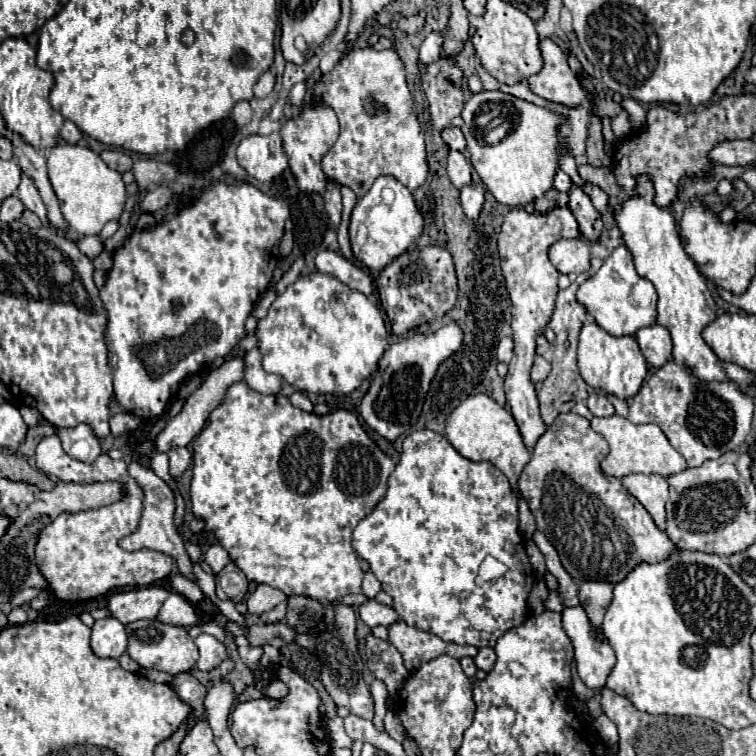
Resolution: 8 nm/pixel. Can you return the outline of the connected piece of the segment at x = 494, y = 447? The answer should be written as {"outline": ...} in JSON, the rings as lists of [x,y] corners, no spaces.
{"outline":[[[486,394],[468,396],[448,416],[448,420],[446,420],[446,438],[468,460],[474,460],[474,462],[490,460],[500,472],[504,472],[504,476],[508,478],[513,492],[518,497],[519,529],[521,535],[525,540],[531,540],[532,534],[536,530],[536,522],[534,522],[534,516],[530,514],[528,502],[521,496],[517,484],[522,468],[530,460],[530,450],[524,446],[522,436],[518,432],[518,426],[514,422],[512,414],[504,406],[494,402],[490,396],[486,396]]]}

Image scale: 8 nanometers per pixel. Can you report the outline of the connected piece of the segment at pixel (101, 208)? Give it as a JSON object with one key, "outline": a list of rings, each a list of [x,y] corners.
{"outline":[[[68,142],[56,144],[48,154],[48,178],[60,200],[60,210],[70,224],[70,230],[78,236],[100,234],[104,224],[118,220],[124,210],[126,188],[120,174],[108,168],[104,160],[90,148]]]}

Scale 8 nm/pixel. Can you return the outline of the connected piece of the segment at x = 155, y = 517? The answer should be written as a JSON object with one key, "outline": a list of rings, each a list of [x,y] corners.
{"outline":[[[130,462],[128,464],[128,472],[130,476],[138,482],[138,486],[144,490],[144,512],[142,512],[142,520],[140,520],[140,526],[134,534],[122,538],[122,546],[126,550],[138,550],[138,548],[150,548],[150,550],[158,550],[158,552],[168,552],[172,554],[172,558],[176,560],[178,564],[178,570],[184,578],[192,580],[192,582],[198,582],[196,576],[194,576],[194,566],[190,562],[190,556],[184,548],[184,542],[180,540],[178,532],[176,532],[176,526],[174,526],[174,494],[172,490],[166,486],[166,482],[162,478],[158,478],[152,468],[146,468],[146,466],[140,466],[138,462]]]}

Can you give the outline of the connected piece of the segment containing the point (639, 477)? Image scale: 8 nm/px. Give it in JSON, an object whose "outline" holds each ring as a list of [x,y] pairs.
{"outline":[[[630,474],[622,478],[622,486],[648,510],[660,530],[666,530],[666,500],[668,484],[658,474]]]}

